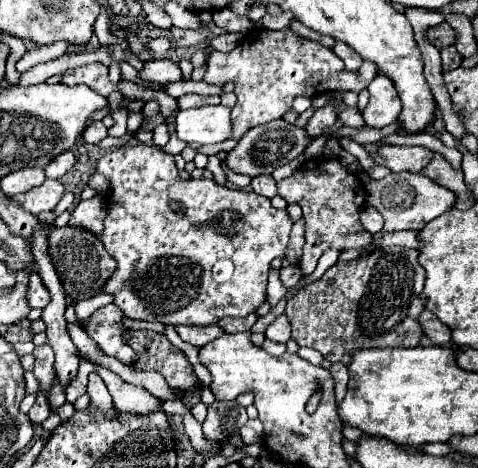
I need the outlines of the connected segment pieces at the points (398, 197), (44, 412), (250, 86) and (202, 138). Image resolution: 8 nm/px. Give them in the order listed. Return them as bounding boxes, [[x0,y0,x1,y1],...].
[[366,172,458,244],[28,392,50,424],[204,30,377,140],[176,106,230,144]]

